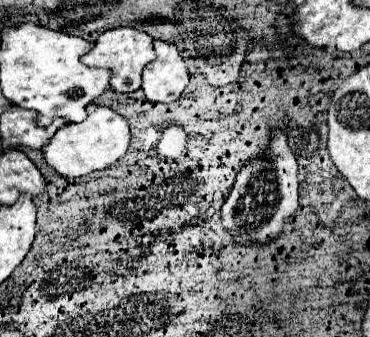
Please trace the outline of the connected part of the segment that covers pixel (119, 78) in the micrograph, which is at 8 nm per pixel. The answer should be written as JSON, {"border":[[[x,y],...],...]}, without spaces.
{"border":[[[115,28],[115,30],[103,32],[95,40],[95,46],[87,54],[83,54],[83,58],[81,58],[81,62],[87,66],[109,68],[111,70],[109,86],[117,94],[135,92],[137,88],[141,88],[141,72],[151,60],[155,60],[153,38],[141,30],[135,30],[135,28]]]}

